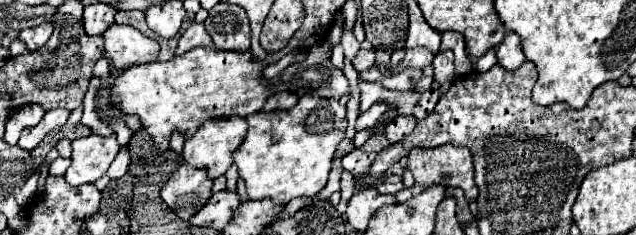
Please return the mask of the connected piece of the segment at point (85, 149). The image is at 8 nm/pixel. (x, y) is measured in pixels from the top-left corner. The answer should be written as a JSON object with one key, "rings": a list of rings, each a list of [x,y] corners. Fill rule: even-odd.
{"rings":[[[88,135],[72,141],[72,165],[66,171],[66,181],[76,187],[84,183],[94,183],[100,179],[110,163],[114,161],[120,145],[116,141],[116,135],[102,137],[102,135]]]}

